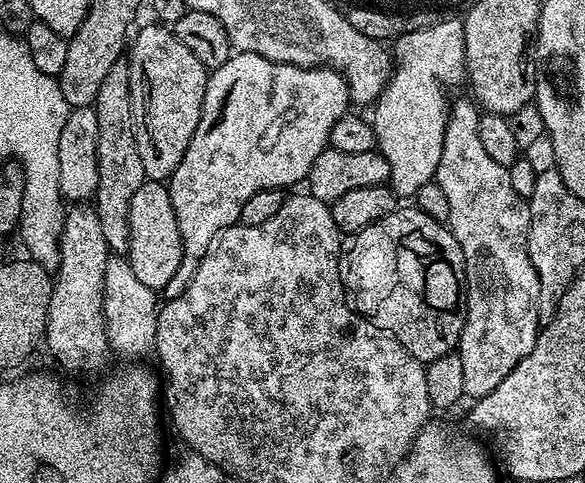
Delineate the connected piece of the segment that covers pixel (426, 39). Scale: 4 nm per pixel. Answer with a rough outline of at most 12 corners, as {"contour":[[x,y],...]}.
{"contour":[[459,17],[395,39],[371,107],[397,199],[442,160],[466,78]]}

